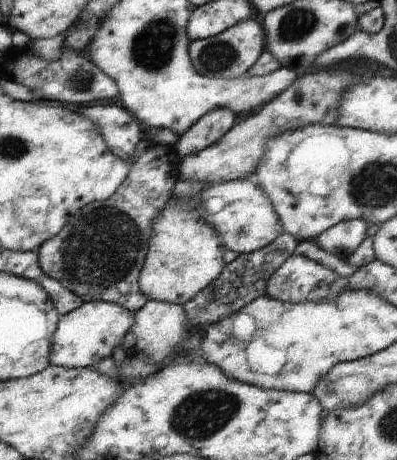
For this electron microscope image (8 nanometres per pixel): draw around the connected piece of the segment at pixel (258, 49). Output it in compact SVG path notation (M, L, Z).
M244 20L217 36L190 42L188 51L193 68L200 72L201 76L221 78L221 80L241 77L266 51L264 28L255 20Z

